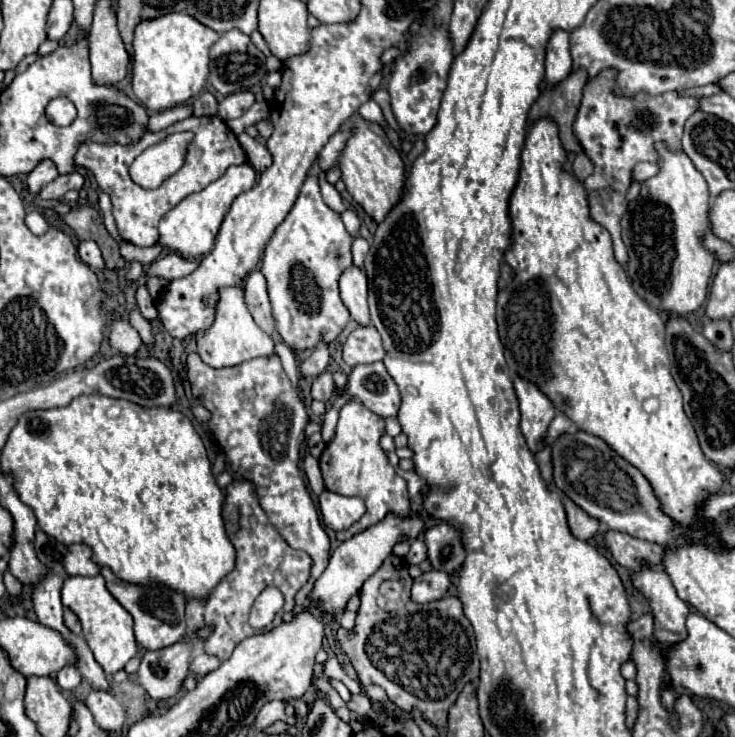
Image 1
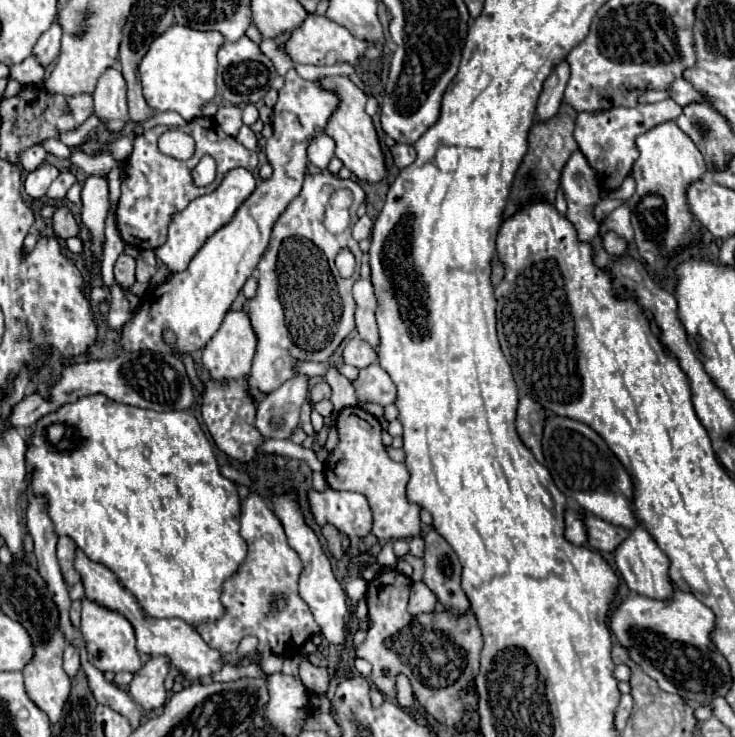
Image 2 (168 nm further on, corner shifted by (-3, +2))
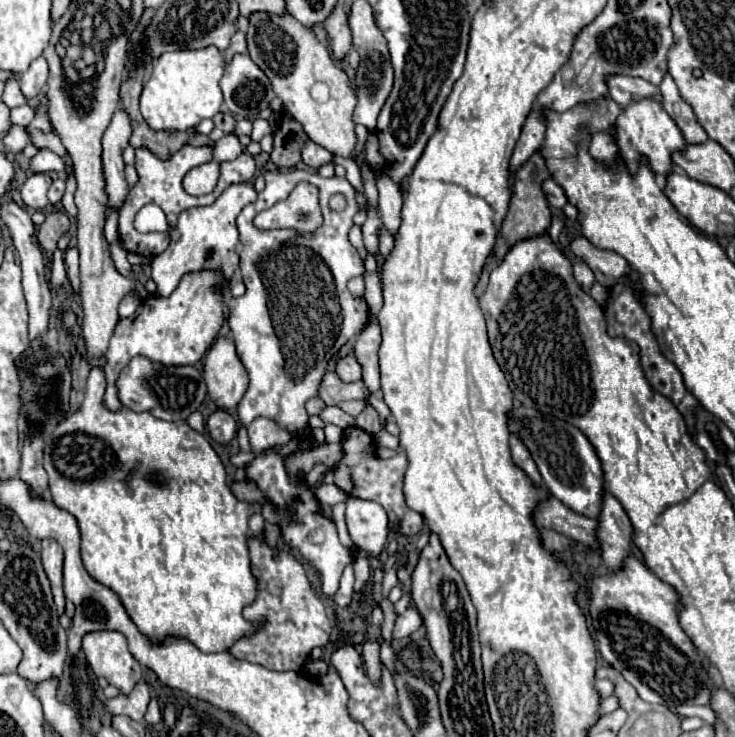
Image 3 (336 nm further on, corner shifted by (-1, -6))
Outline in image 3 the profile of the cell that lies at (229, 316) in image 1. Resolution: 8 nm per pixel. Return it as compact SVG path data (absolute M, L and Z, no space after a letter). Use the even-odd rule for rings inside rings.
M218 339L204 357L204 379L208 397L220 409L236 409L248 389L248 373L228 339Z

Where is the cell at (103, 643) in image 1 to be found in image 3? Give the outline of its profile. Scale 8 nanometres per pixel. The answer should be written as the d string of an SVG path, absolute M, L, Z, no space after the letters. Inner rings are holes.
M118 631L88 633L82 641L88 666L96 677L104 677L120 693L130 693L142 679L142 667L132 657L126 637Z

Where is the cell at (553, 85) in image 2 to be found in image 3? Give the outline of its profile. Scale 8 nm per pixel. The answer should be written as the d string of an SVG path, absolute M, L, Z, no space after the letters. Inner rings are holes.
M534 109L528 115L528 119L522 127L522 135L520 135L520 139L516 143L516 149L512 153L512 159L510 159L510 173L512 175L518 167L522 167L532 157L534 151L538 151L542 147L544 133L546 133L546 121L544 121L542 113L538 109Z

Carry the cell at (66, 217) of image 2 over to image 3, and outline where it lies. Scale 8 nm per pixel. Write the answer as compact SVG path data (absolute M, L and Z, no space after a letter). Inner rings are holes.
M54 211L50 215L46 215L46 221L38 227L36 231L36 241L38 245L46 251L46 259L48 263L52 263L52 253L56 251L56 243L58 239L70 229L70 219L66 213L62 211Z

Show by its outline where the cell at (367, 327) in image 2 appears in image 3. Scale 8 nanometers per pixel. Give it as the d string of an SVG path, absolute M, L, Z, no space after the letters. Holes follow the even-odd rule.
M366 325L358 335L354 345L354 355L362 365L362 381L368 393L380 391L380 369L378 369L378 349L380 349L380 327Z

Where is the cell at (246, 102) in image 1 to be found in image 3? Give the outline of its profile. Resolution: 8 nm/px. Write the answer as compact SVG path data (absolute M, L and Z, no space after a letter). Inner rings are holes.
M226 135L220 141L214 143L214 163L224 163L224 161L232 161L242 153L242 145L238 141L236 135Z

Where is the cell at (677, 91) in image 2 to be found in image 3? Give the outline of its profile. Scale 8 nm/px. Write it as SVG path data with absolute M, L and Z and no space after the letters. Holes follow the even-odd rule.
M626 75L606 77L606 87L608 87L608 95L620 107L626 107L628 103L642 99L642 97L654 97L656 101L662 101L660 91L652 83L648 83L640 77L626 77Z

